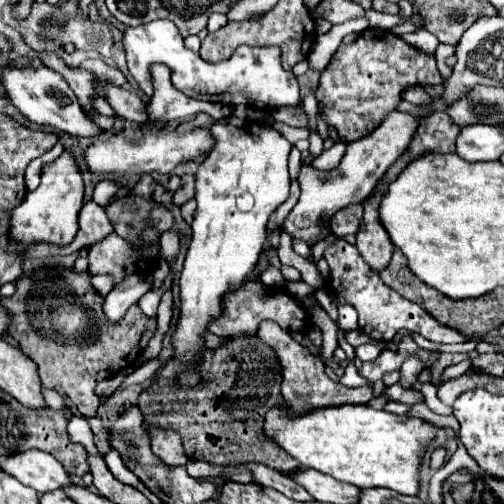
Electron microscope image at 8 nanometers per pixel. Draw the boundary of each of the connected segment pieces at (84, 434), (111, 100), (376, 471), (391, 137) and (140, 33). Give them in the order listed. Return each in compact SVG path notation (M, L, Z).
M72 416L68 422L68 436L72 442L80 442L80 444L92 444L92 430L90 424L84 416Z
M104 82L104 98L114 108L114 112L118 116L128 118L128 120L134 120L138 124L146 122L144 102L134 92L128 92L124 88L112 86L110 82Z
M286 402L270 408L264 420L264 434L274 440L282 450L286 450L292 458L296 458L302 466L320 470L324 474L334 476L340 482L354 484L358 488L384 486L398 494L416 496L418 494L418 468L424 452L436 436L436 426L422 418L406 418L396 416L386 410L374 410L370 404L340 404L314 408L308 412L294 412Z
M400 110L390 112L386 116L386 120L372 134L368 134L356 142L350 142L340 166L330 172L320 172L316 168L312 168L310 164L302 164L300 174L298 174L300 200L288 214L282 228L292 238L306 240L308 246L312 246L320 238L328 236L330 230L322 226L320 218L322 216L332 218L332 214L336 210L340 210L352 202L362 202L372 192L376 182L386 174L390 164L394 164L394 160L398 160L398 156L402 156L402 152L406 152L410 138L414 138L414 132L418 130L420 118L424 118L424 116L412 114L412 112L400 112Z
M154 20L150 24L126 28L122 32L122 46L128 60L128 70L138 86L150 94L150 66L164 64L170 68L172 86L190 98L220 102L226 106L246 104L256 108L280 108L296 106L300 102L300 90L296 76L280 66L278 48L250 48L240 46L230 60L210 64L184 46L178 28L170 20Z

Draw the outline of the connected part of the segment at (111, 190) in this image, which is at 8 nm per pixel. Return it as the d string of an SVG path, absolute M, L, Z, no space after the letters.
M100 180L94 188L94 202L100 206L108 206L110 200L116 196L116 192L120 190L120 184L116 180Z

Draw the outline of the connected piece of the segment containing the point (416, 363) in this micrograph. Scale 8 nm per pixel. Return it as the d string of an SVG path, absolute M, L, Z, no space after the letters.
M408 358L400 368L400 384L402 384L402 388L410 390L412 382L418 378L418 374L422 370L424 370L424 366L422 366L422 362L418 358Z

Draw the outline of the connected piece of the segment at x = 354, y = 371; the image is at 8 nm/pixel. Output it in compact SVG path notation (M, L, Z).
M348 364L344 376L340 378L340 384L348 386L348 388L356 388L356 386L364 386L364 384L368 384L368 380L358 372L358 368L356 368L354 364Z

